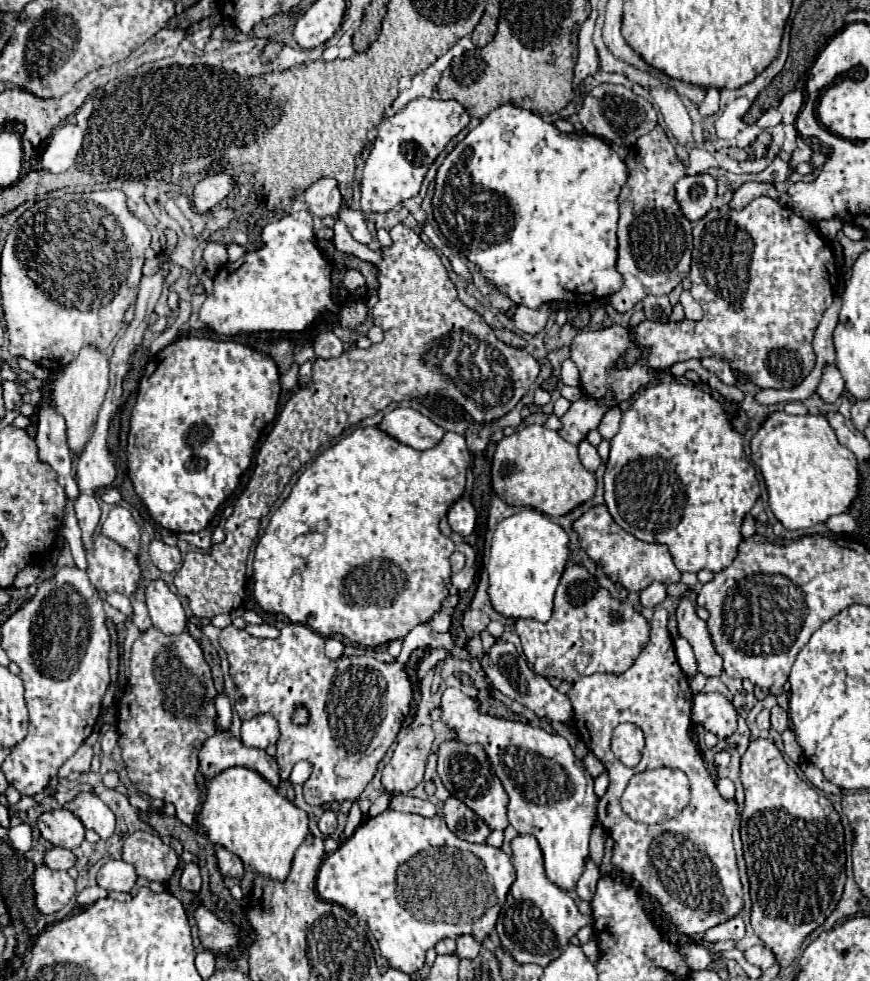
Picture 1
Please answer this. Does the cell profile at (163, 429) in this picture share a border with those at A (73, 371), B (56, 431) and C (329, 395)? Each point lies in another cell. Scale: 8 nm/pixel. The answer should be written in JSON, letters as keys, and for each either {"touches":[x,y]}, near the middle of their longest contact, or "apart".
{"A":"apart","B":"apart","C":{"touches":[255,450]}}

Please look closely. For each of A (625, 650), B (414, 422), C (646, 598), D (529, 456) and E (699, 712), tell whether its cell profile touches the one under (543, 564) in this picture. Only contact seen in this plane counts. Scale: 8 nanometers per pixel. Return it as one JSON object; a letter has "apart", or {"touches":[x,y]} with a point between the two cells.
{"A":{"touches":[552,602]},"B":"apart","C":"apart","D":{"touches":[538,510]},"E":"apart"}

